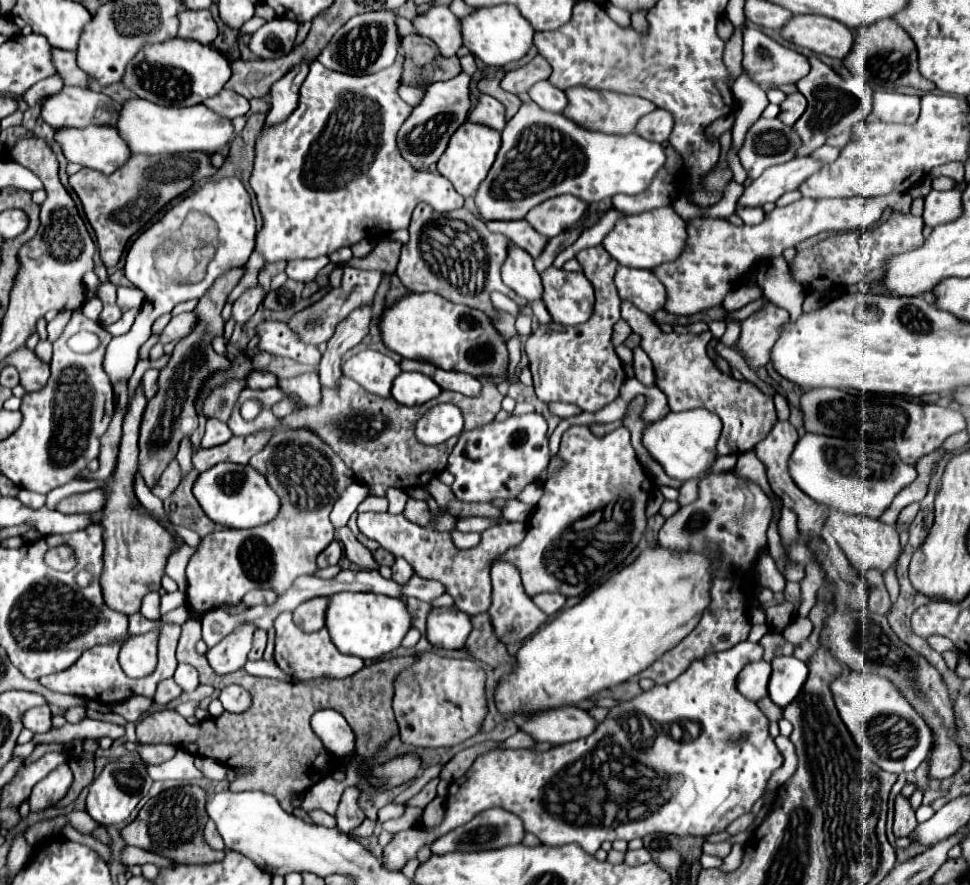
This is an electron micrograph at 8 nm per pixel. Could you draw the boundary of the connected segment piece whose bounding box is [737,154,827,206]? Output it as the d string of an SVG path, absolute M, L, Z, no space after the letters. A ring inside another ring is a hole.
M811 154L793 158L781 166L771 166L757 180L753 180L749 186L745 186L745 192L737 204L763 206L765 202L777 202L779 196L783 196L785 192L797 190L809 176L813 176L815 172L819 172L825 166L827 166L827 162L817 160Z

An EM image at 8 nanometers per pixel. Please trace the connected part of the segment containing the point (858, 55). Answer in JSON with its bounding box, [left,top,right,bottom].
[845,20,935,92]

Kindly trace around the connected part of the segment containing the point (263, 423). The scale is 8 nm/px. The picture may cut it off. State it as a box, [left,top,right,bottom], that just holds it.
[187,386,355,616]

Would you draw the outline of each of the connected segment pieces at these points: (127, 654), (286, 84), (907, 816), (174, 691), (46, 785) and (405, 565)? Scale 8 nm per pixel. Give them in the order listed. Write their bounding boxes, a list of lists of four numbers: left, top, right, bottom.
[[119,628,159,678],[265,64,309,128],[893,794,917,836],[153,678,181,704],[29,764,73,810],[391,556,413,584]]

